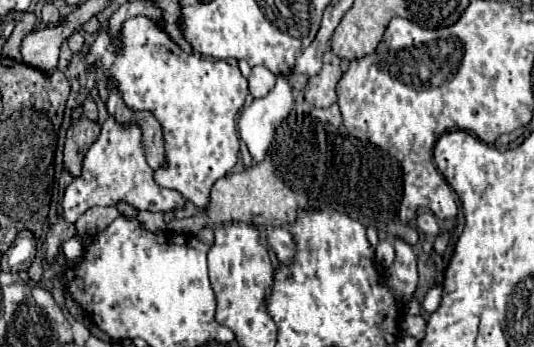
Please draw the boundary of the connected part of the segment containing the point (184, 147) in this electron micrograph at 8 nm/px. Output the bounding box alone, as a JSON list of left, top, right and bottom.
[89,17,247,209]

